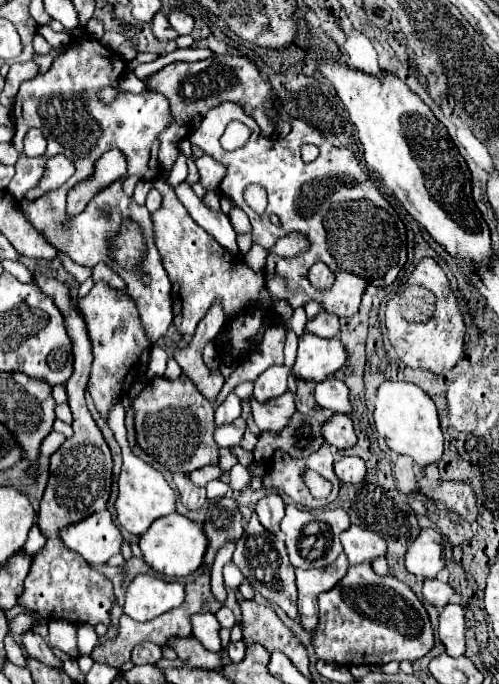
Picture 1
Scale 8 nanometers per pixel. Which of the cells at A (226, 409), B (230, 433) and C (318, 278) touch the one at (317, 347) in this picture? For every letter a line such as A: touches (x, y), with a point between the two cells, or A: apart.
A: apart
B: apart
C: apart

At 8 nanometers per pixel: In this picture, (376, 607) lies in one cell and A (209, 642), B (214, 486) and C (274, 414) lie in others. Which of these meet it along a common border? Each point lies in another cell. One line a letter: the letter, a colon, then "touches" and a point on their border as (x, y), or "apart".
A: apart
B: apart
C: apart

